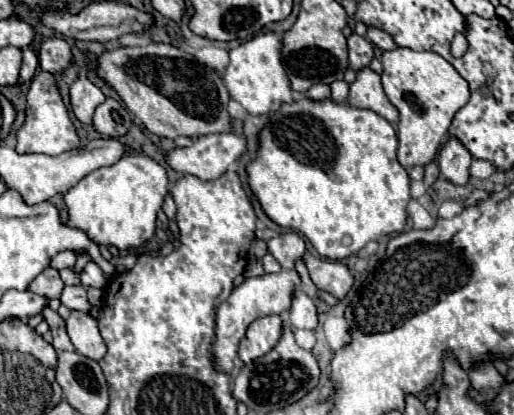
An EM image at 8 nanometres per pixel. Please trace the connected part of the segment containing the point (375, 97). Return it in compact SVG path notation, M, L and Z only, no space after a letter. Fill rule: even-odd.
M364 67L356 73L356 81L350 85L348 105L358 107L358 109L370 109L370 111L382 115L392 125L396 125L400 119L398 109L390 103L390 99L386 97L386 93L382 89L380 75L374 73L370 67Z

